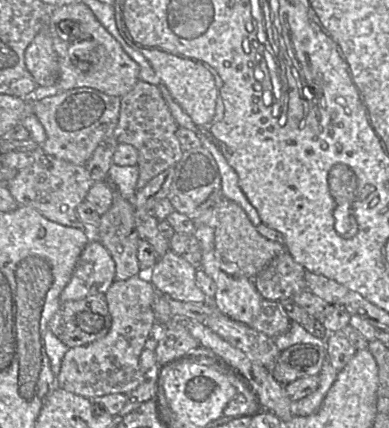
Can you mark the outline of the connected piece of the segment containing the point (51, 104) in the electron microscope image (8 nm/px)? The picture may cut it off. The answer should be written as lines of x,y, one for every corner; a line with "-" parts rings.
75,88
44,97
32,103
33,115
46,133
43,153
85,166
97,146
113,136
118,123
121,98
91,88

